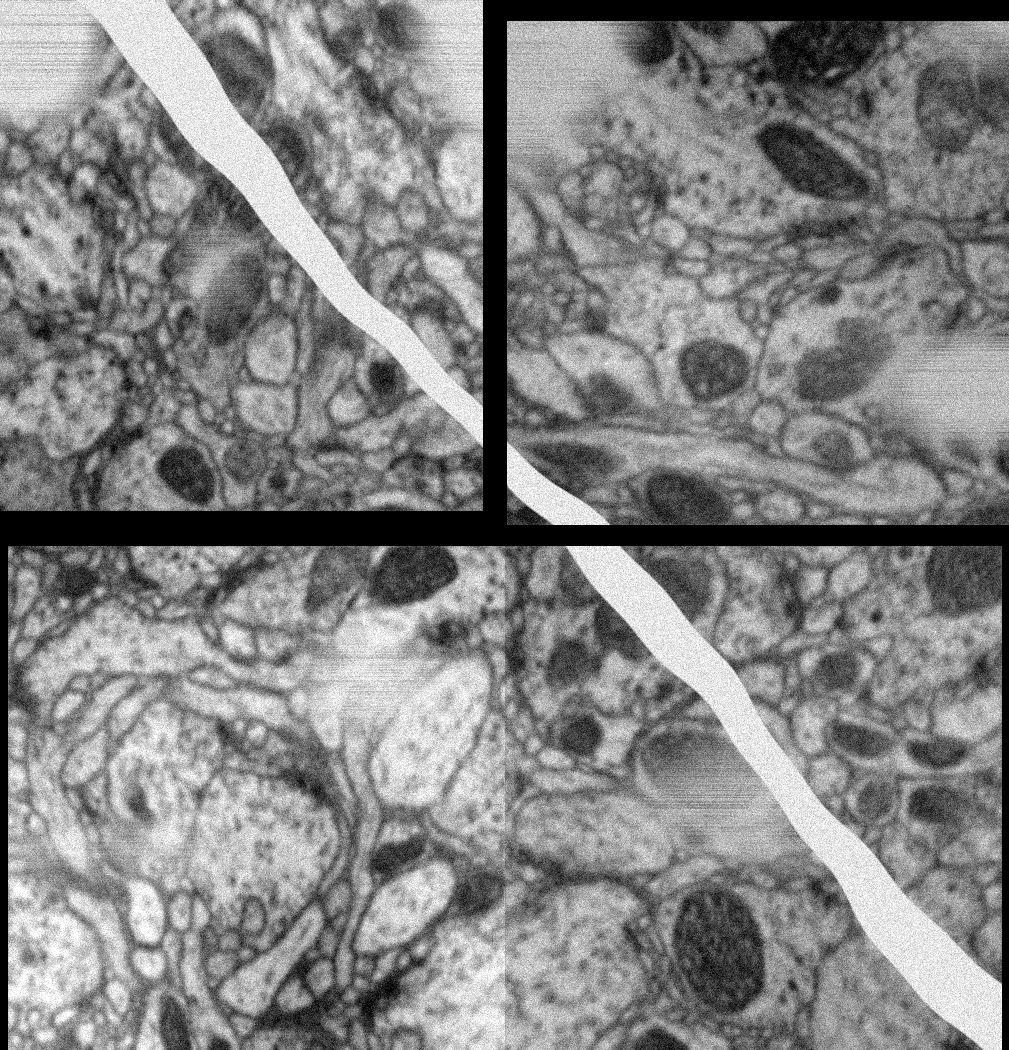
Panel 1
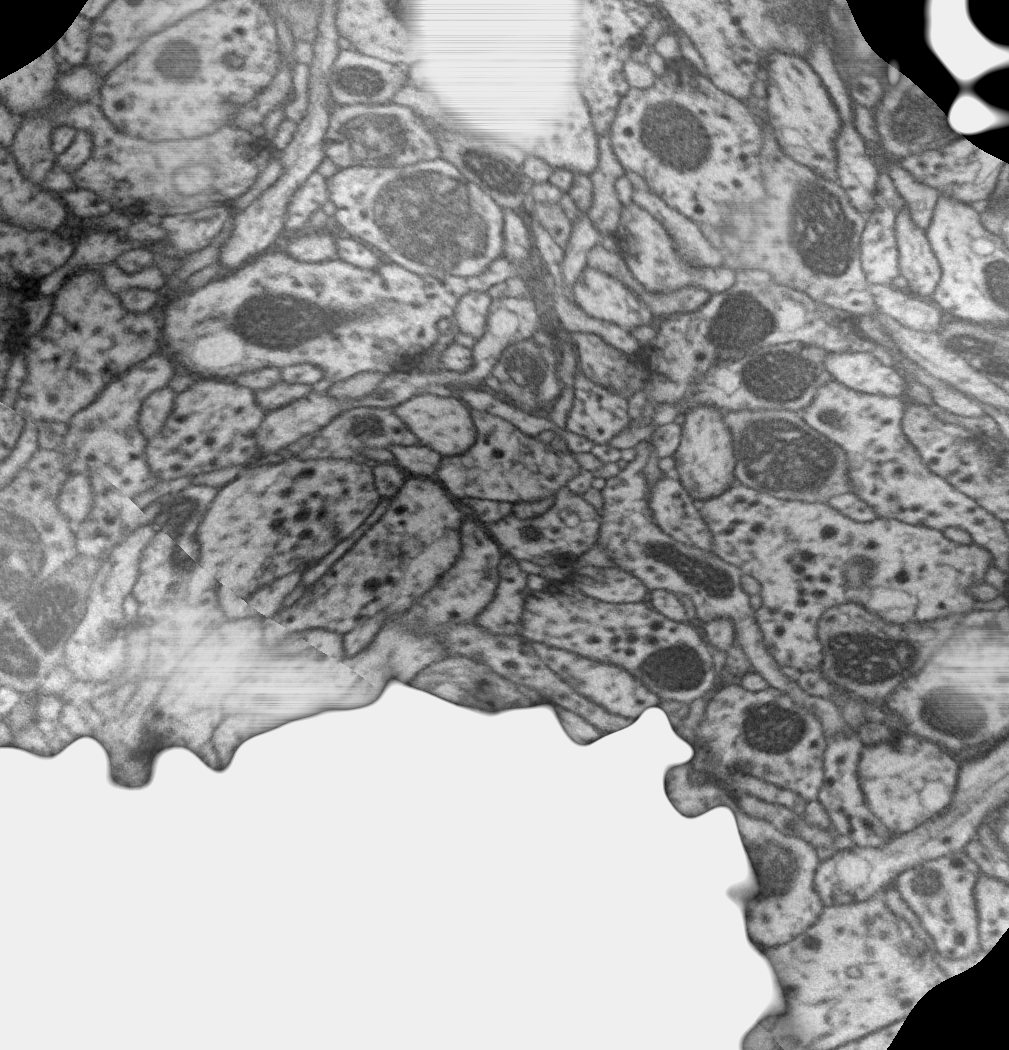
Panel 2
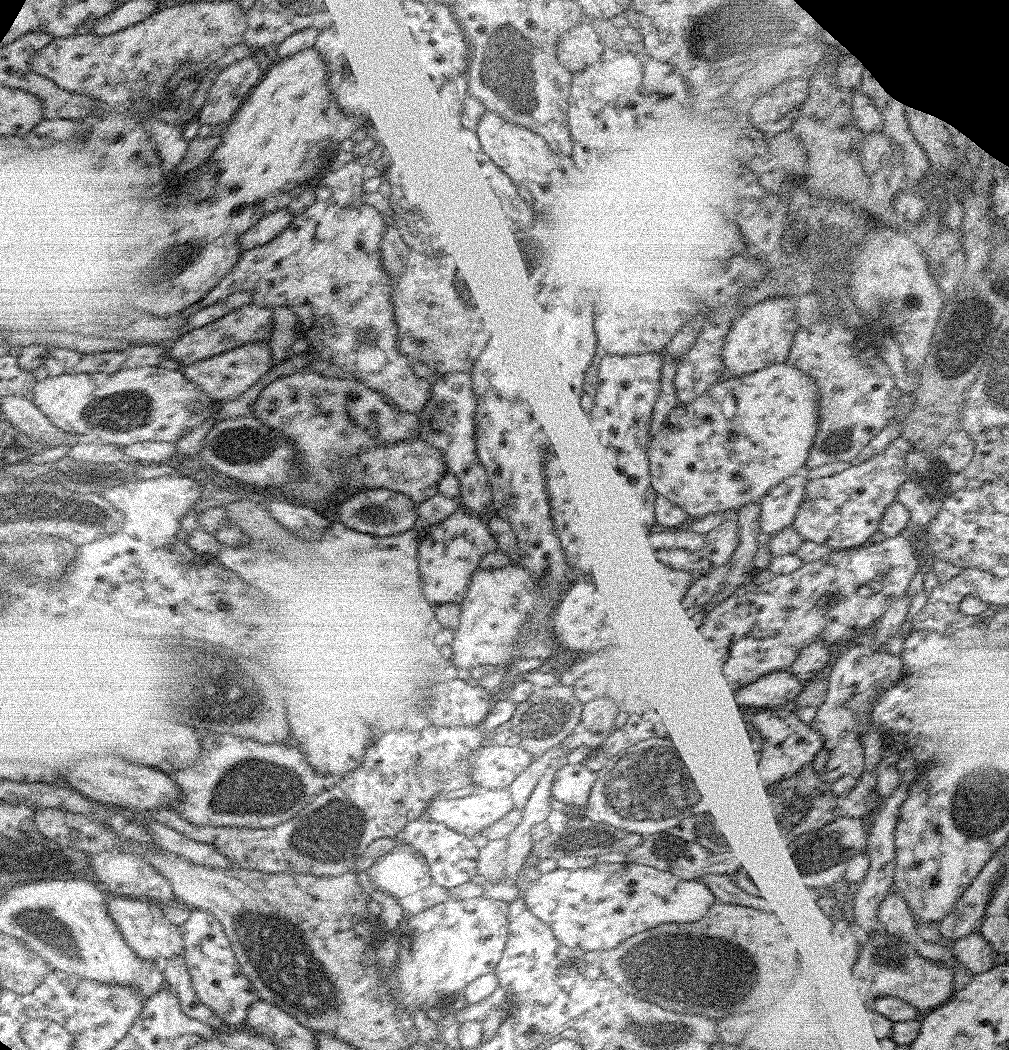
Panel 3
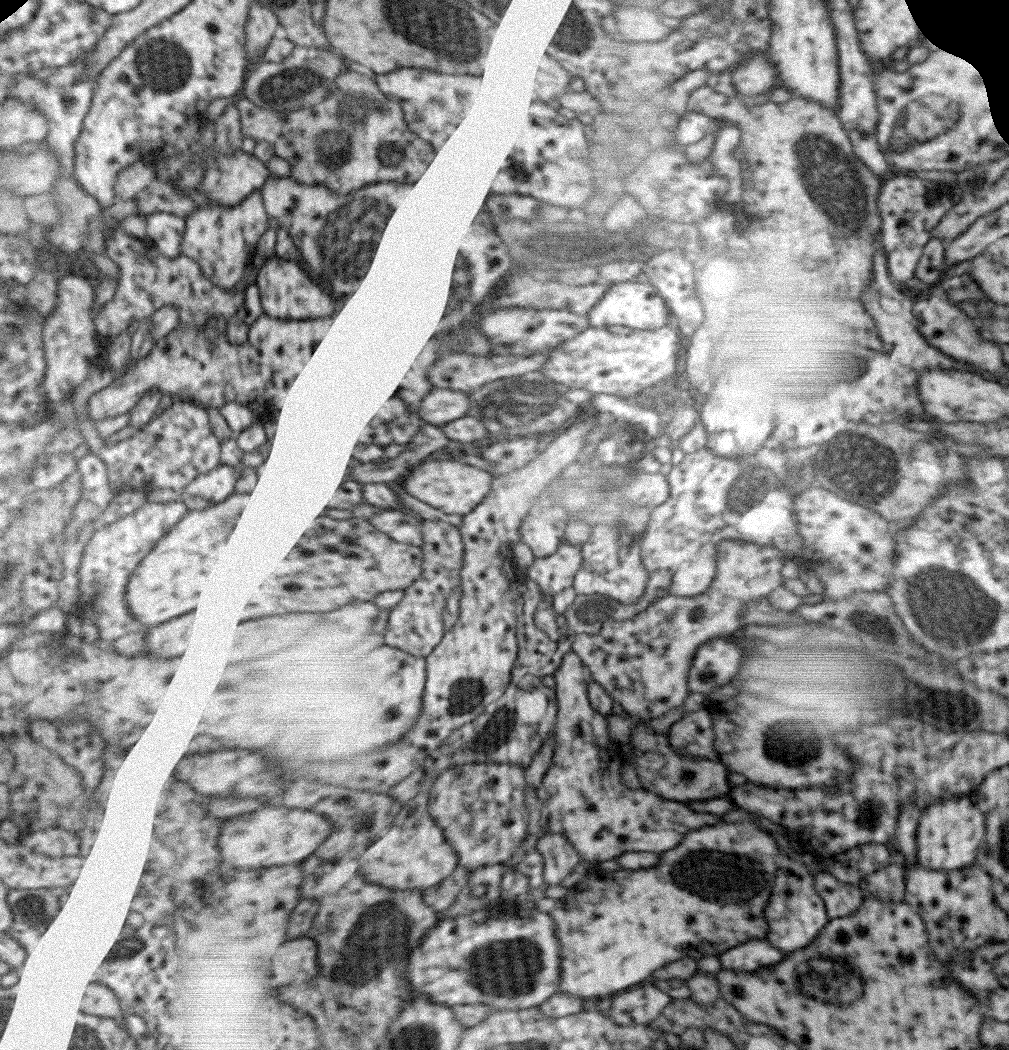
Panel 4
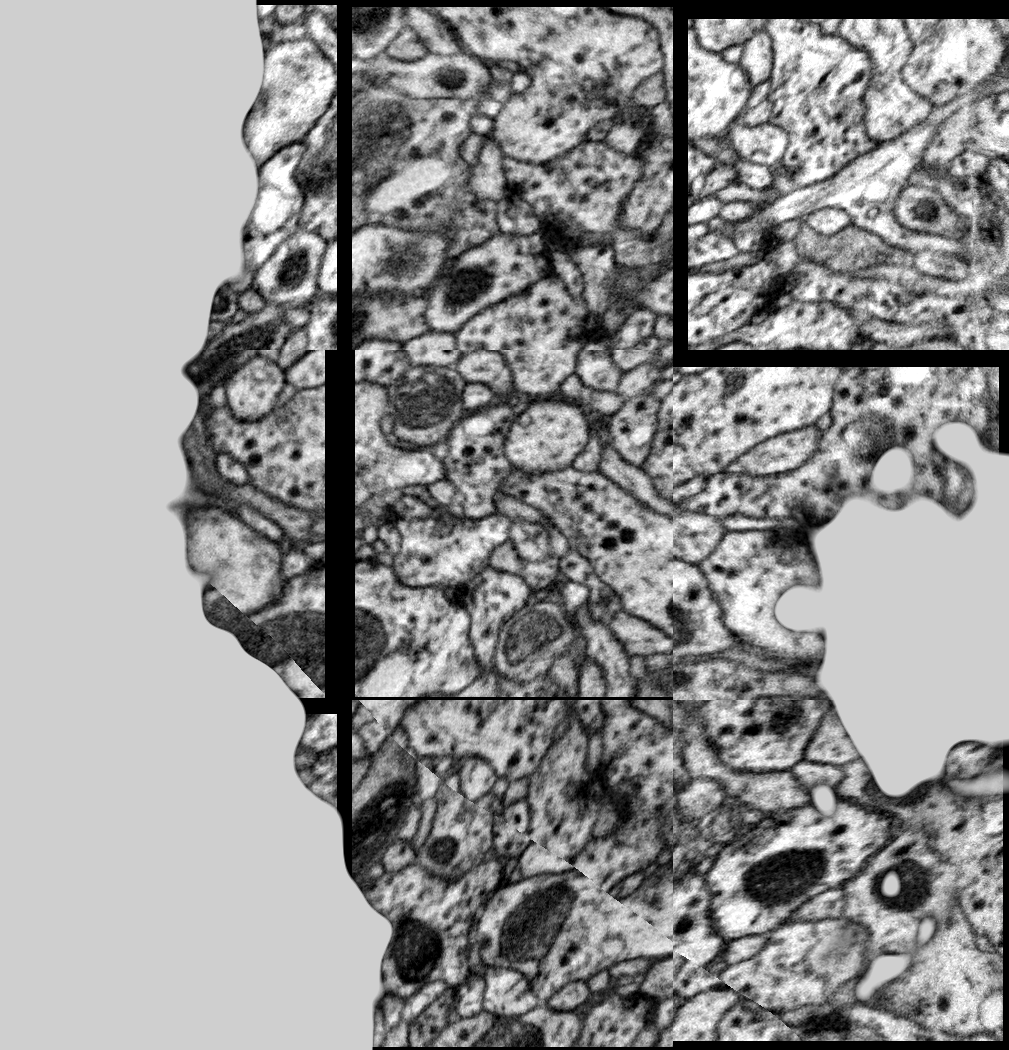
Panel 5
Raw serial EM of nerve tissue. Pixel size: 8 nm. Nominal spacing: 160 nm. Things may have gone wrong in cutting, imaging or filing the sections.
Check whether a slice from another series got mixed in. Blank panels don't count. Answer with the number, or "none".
1

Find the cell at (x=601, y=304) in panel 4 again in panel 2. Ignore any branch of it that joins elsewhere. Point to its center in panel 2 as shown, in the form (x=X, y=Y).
(x=614, y=300)

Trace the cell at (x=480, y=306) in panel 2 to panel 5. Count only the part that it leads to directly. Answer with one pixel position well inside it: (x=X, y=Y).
(x=487, y=368)

